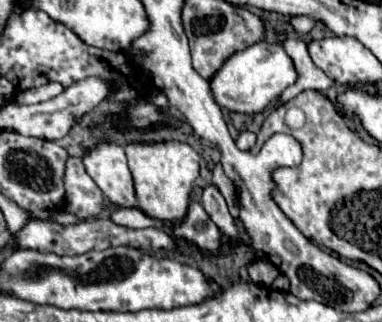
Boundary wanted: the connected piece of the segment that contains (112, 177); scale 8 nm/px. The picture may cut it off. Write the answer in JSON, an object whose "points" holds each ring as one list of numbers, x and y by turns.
{"points":[[112,142,98,144,84,156,86,172,104,192,104,196,120,208,136,208,138,198,134,192,134,180,126,164,124,148]]}

